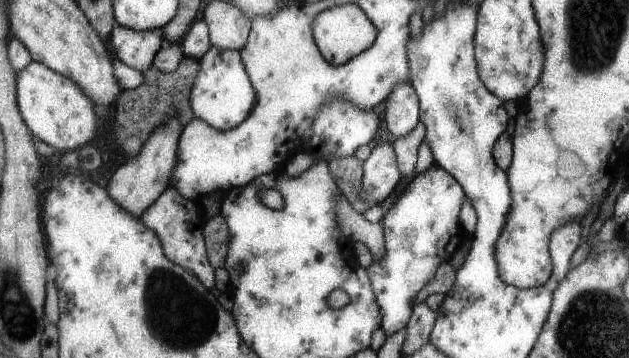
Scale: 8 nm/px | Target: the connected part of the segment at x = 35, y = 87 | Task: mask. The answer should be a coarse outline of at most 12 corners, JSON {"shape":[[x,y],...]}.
{"shape":[[36,60],[17,74],[20,110],[62,153],[100,142],[96,104]]}

